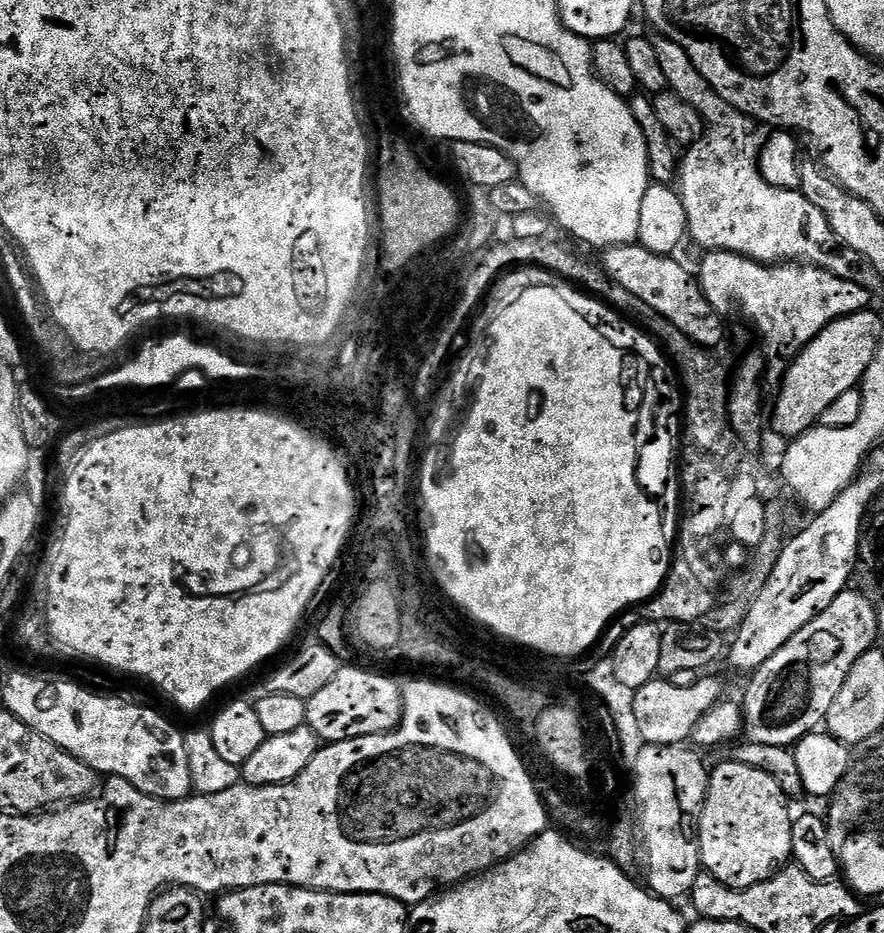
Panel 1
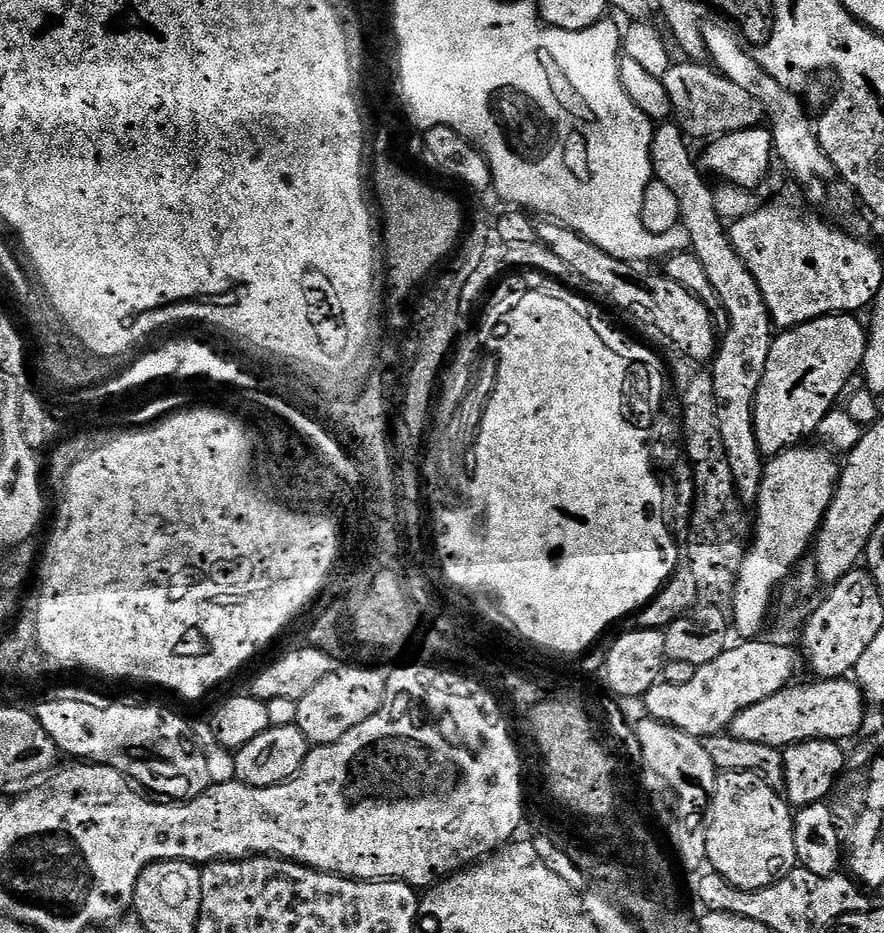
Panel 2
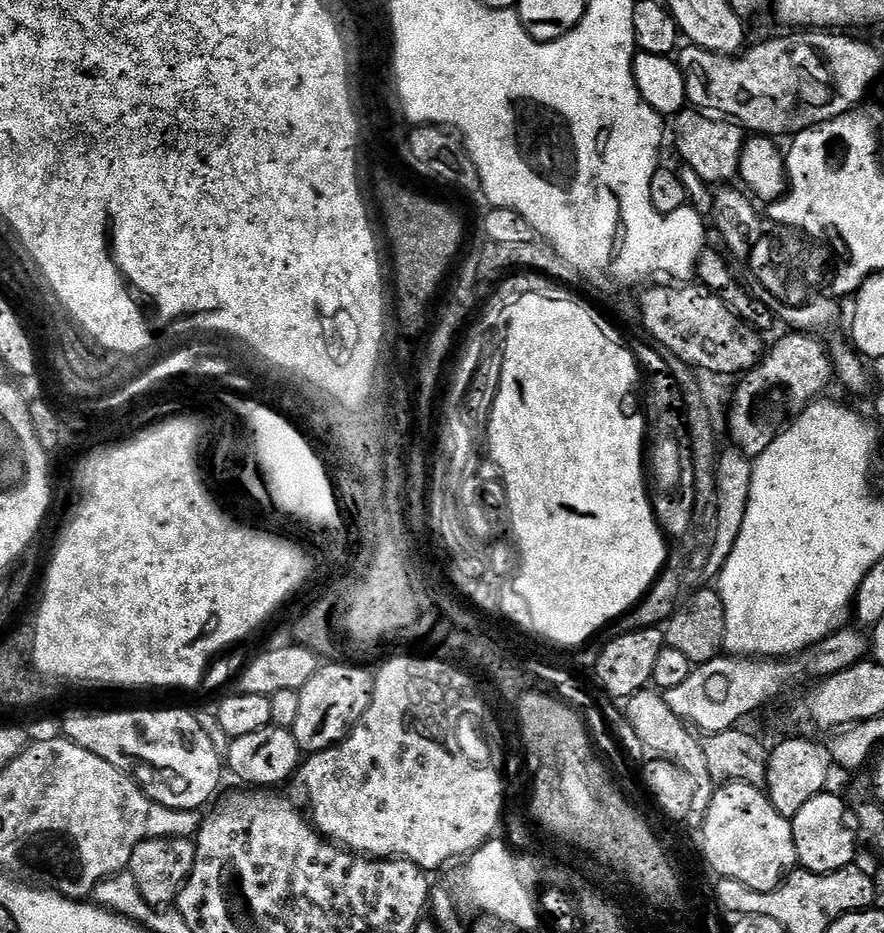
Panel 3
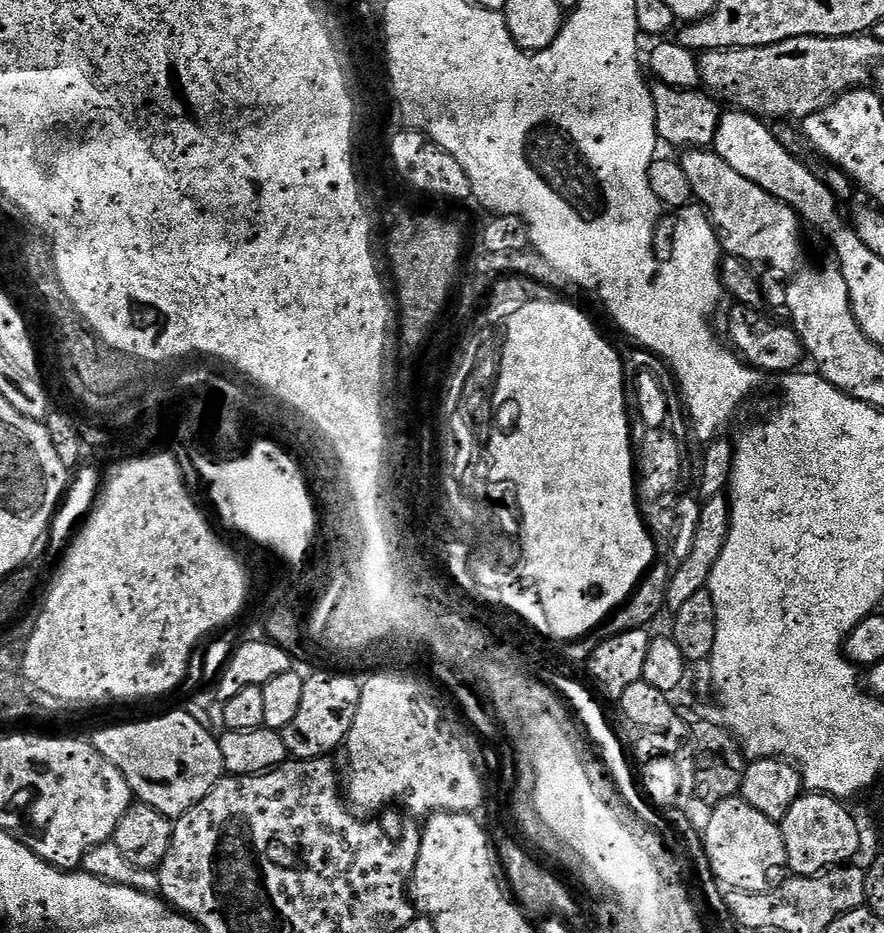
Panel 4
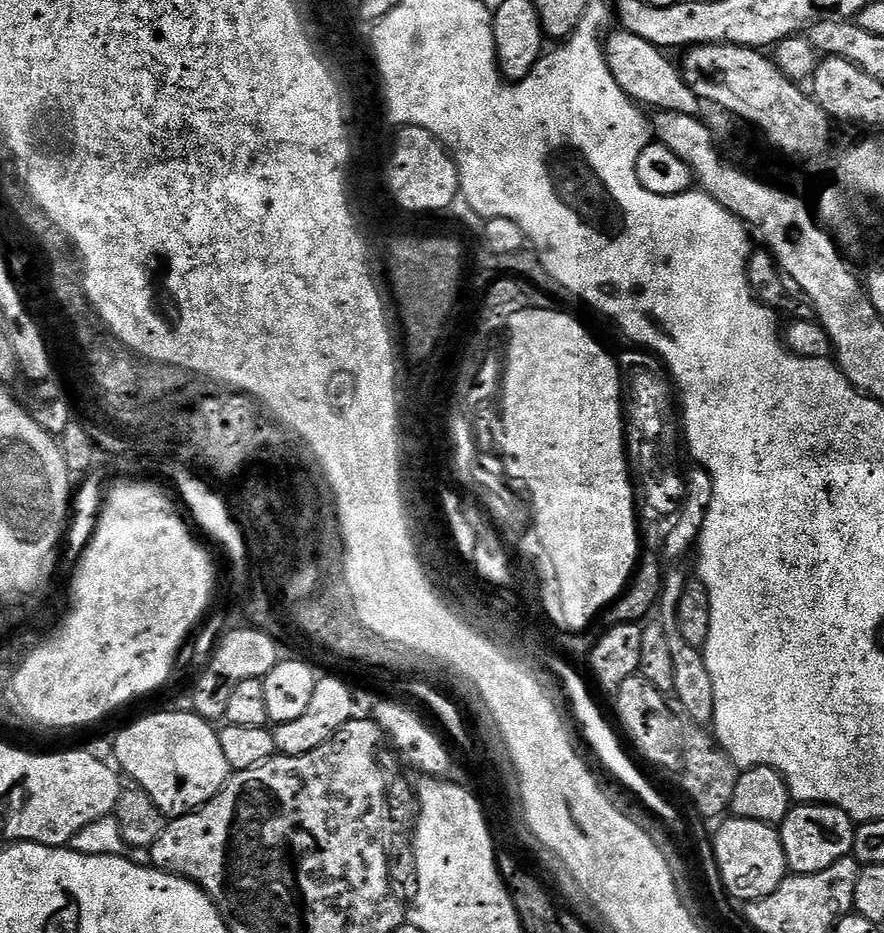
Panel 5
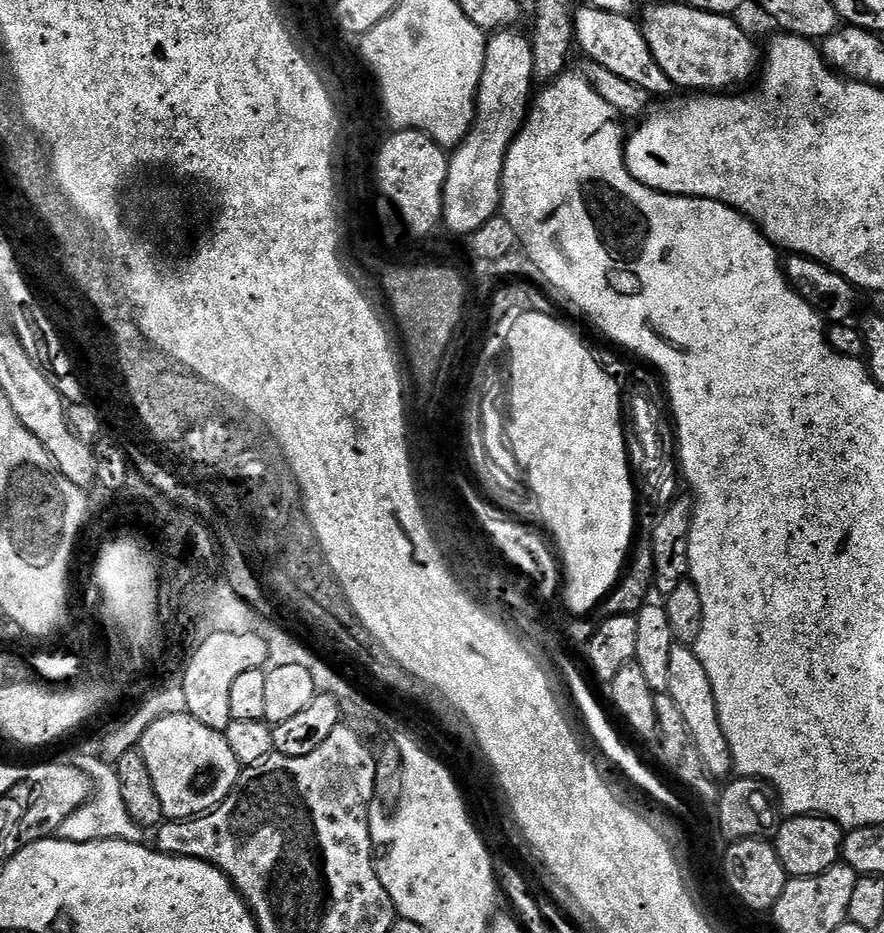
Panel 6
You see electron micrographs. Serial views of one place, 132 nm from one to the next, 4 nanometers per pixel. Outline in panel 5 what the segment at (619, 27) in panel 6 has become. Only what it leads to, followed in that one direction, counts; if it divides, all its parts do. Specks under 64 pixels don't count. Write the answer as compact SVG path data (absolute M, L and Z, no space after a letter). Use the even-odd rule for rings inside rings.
M623 30L615 31L607 33L604 40L604 56L624 93L645 109L698 116L700 99L696 97L694 90L690 90L690 86L684 80L683 71L677 65L675 68L664 57L667 55L650 42L646 42L646 38L638 38L638 34L630 34Z

